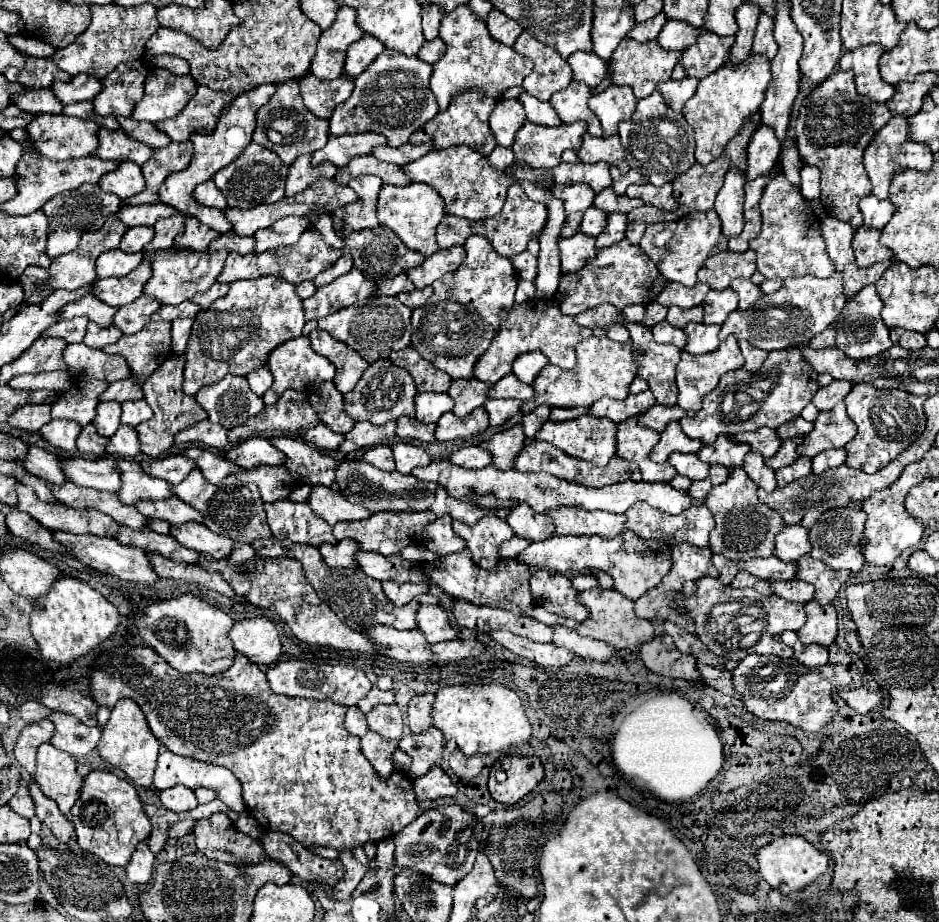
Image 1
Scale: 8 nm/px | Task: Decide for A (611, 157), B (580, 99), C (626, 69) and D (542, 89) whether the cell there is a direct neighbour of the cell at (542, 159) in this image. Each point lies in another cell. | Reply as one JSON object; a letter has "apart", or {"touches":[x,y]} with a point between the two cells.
{"A":{"touches":[582,141]},"B":{"touches":[577,121]},"C":"apart","D":"apart"}

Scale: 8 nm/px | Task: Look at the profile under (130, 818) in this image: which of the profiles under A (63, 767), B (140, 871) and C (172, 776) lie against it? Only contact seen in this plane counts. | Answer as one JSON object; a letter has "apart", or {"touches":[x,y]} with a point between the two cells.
{"A":{"touches":[77,799]},"B":{"touches":[130,856]},"C":"apart"}

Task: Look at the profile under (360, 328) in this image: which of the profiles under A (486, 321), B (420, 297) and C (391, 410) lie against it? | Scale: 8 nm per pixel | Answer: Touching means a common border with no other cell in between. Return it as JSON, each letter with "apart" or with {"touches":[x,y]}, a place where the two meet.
{"A":{"touches":[411,327]},"B":{"touches":[404,303]},"C":{"touches":[377,359]}}

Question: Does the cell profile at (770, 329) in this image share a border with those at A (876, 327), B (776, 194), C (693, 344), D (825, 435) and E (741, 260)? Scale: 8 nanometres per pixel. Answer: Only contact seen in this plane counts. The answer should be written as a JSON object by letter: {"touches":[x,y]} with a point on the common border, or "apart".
{"A":{"touches":[841,312]},"B":{"touches":[810,275]},"C":{"touches":[718,333]},"D":"apart","E":"apart"}

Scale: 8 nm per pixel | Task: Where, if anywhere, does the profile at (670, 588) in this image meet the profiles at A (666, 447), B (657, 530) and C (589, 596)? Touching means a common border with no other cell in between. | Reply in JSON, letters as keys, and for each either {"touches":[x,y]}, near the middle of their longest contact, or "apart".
{"A":"apart","B":{"touches":[689,543]},"C":{"touches":[641,617]}}

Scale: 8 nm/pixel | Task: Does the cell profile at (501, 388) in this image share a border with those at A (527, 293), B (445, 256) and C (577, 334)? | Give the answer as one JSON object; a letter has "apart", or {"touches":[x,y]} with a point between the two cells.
{"A":"apart","B":"apart","C":{"touches":[501,377]}}

